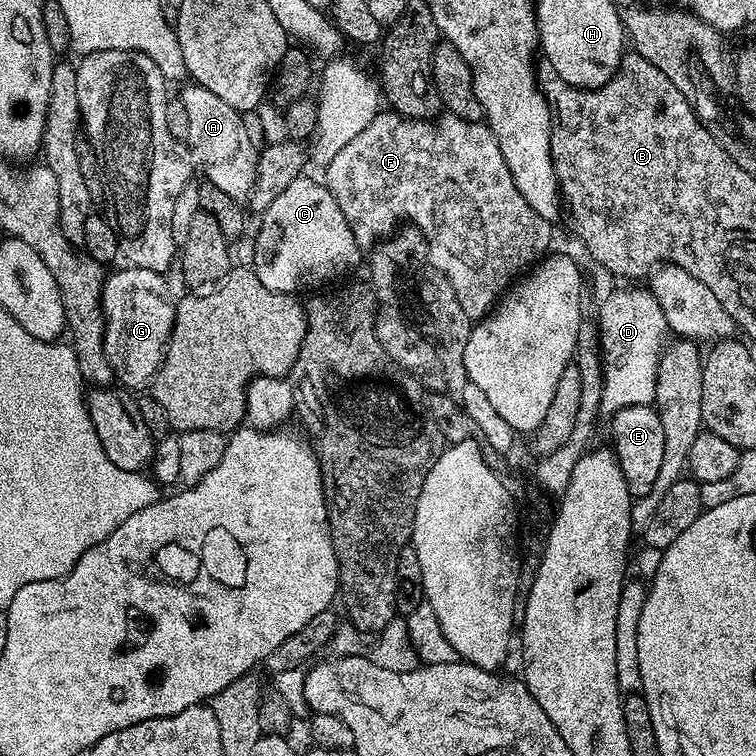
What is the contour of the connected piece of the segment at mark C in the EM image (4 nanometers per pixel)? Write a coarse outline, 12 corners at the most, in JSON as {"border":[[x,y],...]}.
{"border":[[302,174],[264,209],[254,271],[300,294],[362,255],[338,202]]}

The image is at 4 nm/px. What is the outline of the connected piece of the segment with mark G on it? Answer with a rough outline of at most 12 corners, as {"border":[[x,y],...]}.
{"border":[[124,266],[100,302],[123,387],[147,389],[176,317],[154,270]]}

